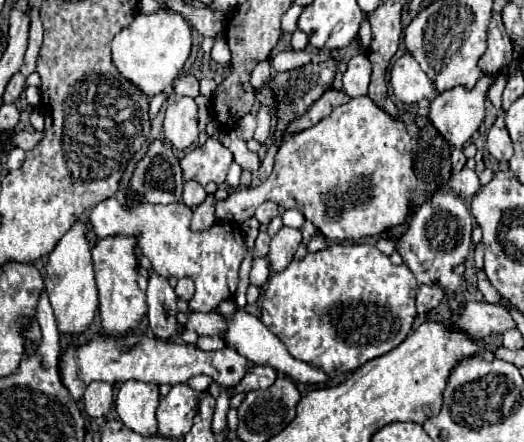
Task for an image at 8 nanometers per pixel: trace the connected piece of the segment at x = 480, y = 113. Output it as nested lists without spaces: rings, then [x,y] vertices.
[[[484,75],[476,87],[472,91],[466,91],[462,87],[454,87],[450,91],[442,91],[436,95],[436,99],[430,103],[430,123],[438,129],[438,133],[454,147],[462,149],[464,143],[472,137],[472,133],[480,127],[480,123],[484,121],[484,101],[486,101],[486,91],[490,87],[490,83],[494,81],[492,75]]]

